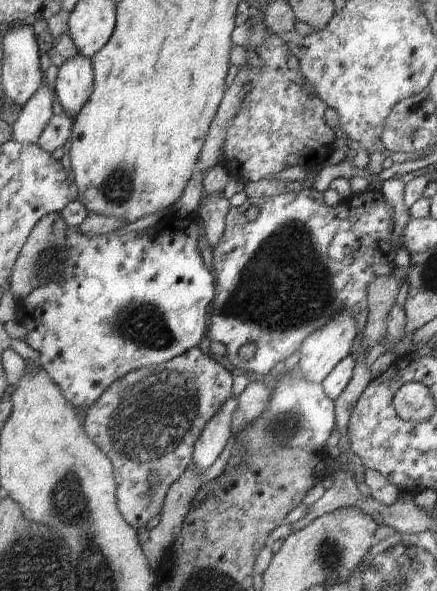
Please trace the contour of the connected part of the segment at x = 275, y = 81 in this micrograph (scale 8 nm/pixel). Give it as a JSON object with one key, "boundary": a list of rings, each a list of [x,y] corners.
{"boundary":[[[273,34],[255,49],[263,66],[254,69],[244,102],[226,131],[224,167],[231,179],[256,182],[299,165],[312,172],[333,153],[336,135],[325,122],[326,105],[304,89],[305,79],[288,66],[291,50],[282,37]]]}

